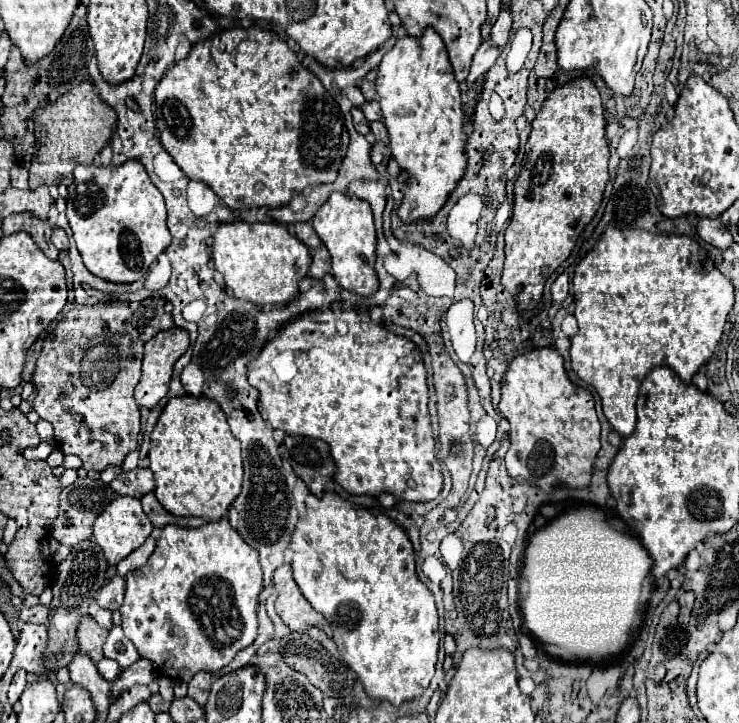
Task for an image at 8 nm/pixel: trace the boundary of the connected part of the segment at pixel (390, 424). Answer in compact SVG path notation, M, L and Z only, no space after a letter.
M350 309L344 311L340 317L332 319L330 323L318 323L318 313L308 313L308 315L300 315L290 319L284 327L280 327L280 331L274 335L274 339L270 339L260 355L256 359L250 361L248 365L248 383L254 385L260 393L258 397L258 409L262 413L262 417L270 423L270 427L274 429L282 429L290 435L306 435L306 437L314 437L314 439L322 439L330 445L334 463L336 463L336 473L334 479L352 495L380 495L380 493L392 493L398 501L432 501L438 497L438 493L444 487L444 479L442 479L442 469L440 463L434 455L434 431L432 431L432 423L430 423L430 413L428 413L428 371L424 367L422 361L422 353L416 349L416 343L398 337L396 333L388 331L386 327L372 323L368 319L368 313Z

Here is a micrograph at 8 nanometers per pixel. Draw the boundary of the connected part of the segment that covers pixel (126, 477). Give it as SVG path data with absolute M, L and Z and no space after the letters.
M132 469L132 471L124 471L120 473L110 487L118 493L118 495L128 495L128 497L136 497L140 499L142 495L150 493L154 489L154 477L150 469Z

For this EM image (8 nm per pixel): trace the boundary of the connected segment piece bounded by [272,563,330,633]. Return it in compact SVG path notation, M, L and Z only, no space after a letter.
M288 563L280 565L274 571L274 587L278 591L276 601L276 613L288 625L292 631L306 631L310 627L318 627L324 631L330 631L326 619L312 609L312 605L304 599L304 595L298 591L298 585L292 577L292 567Z

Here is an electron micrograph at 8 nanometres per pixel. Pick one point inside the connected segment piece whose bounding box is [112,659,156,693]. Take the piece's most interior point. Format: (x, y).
(142, 671)

